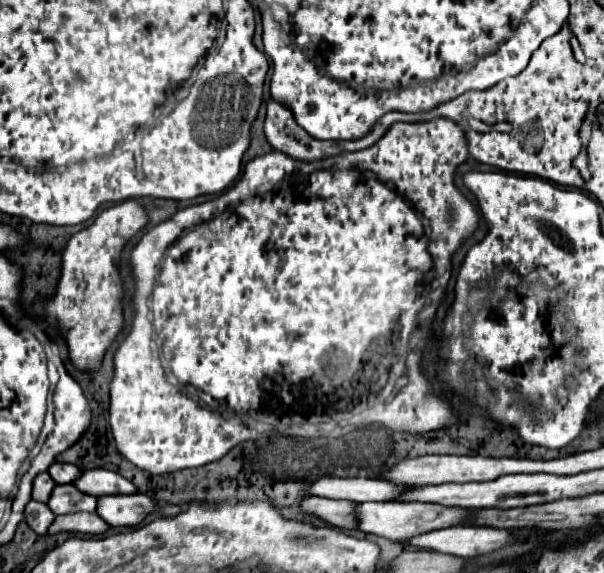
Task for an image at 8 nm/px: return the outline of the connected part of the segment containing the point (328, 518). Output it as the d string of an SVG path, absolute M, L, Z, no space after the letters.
M309 496L301 502L301 508L309 514L323 518L327 524L337 528L357 528L357 502L351 500L329 500L321 496Z

